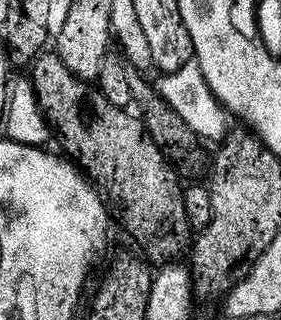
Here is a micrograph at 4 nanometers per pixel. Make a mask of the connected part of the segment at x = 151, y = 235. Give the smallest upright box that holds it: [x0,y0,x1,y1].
[35,50,192,268]

